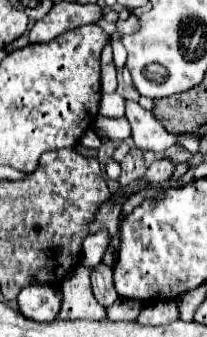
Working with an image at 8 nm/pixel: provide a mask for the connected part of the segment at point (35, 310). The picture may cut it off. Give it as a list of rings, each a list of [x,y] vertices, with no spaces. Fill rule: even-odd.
[[[43,283],[43,285],[29,285],[21,289],[17,303],[19,311],[33,319],[33,321],[57,321],[59,311],[61,311],[61,285],[59,283]]]

